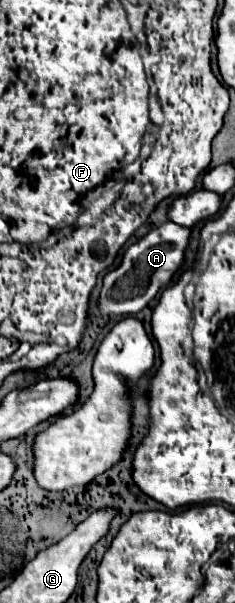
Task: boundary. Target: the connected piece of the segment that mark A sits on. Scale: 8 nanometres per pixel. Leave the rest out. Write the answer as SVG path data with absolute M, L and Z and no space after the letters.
M166 222L154 228L152 232L148 232L140 242L132 244L124 252L120 266L104 276L98 298L98 312L104 318L138 314L164 286L168 286L174 272L182 266L188 238L190 238L190 228L174 226L174 222Z

